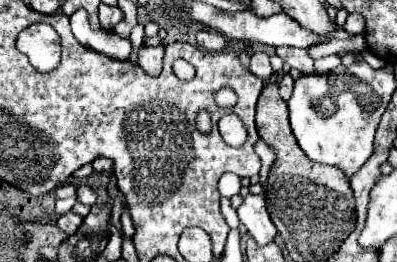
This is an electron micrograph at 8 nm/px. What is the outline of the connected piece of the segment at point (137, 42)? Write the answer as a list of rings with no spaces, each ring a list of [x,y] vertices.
[[[137,23],[135,27],[133,27],[133,31],[131,31],[131,35],[129,35],[129,39],[131,39],[131,43],[133,43],[133,53],[131,53],[131,61],[135,61],[137,63],[137,49],[143,45],[143,37],[145,37],[145,31],[143,31],[145,27],[141,25],[141,23]]]

